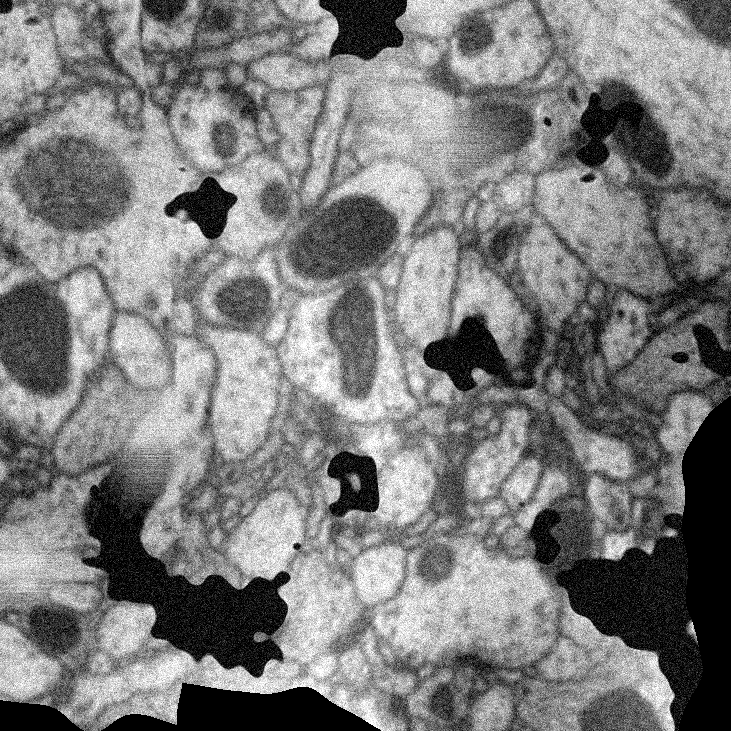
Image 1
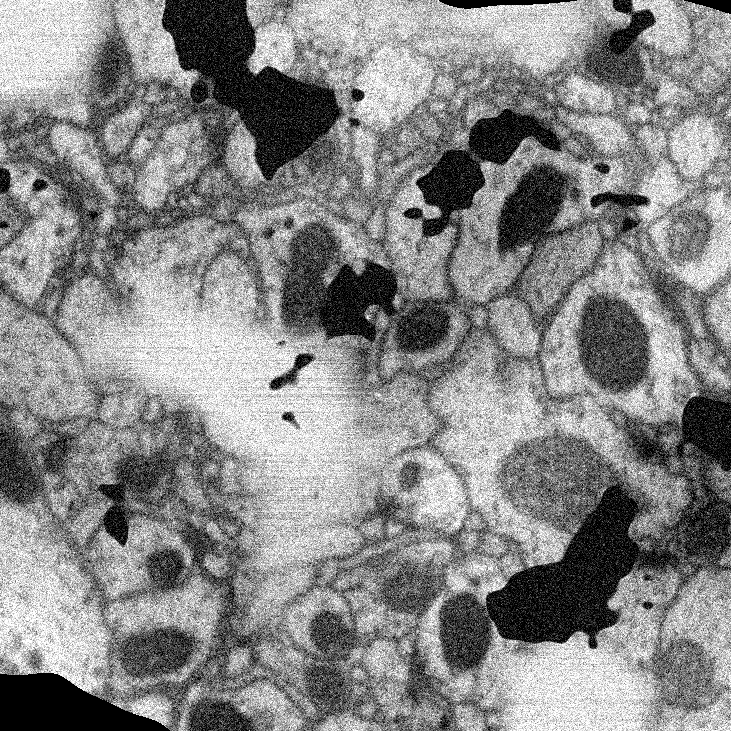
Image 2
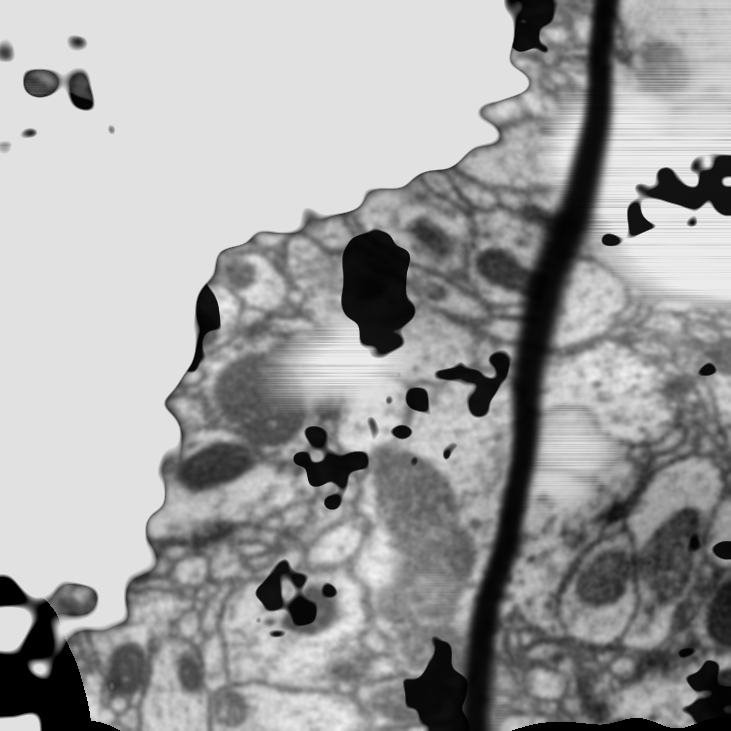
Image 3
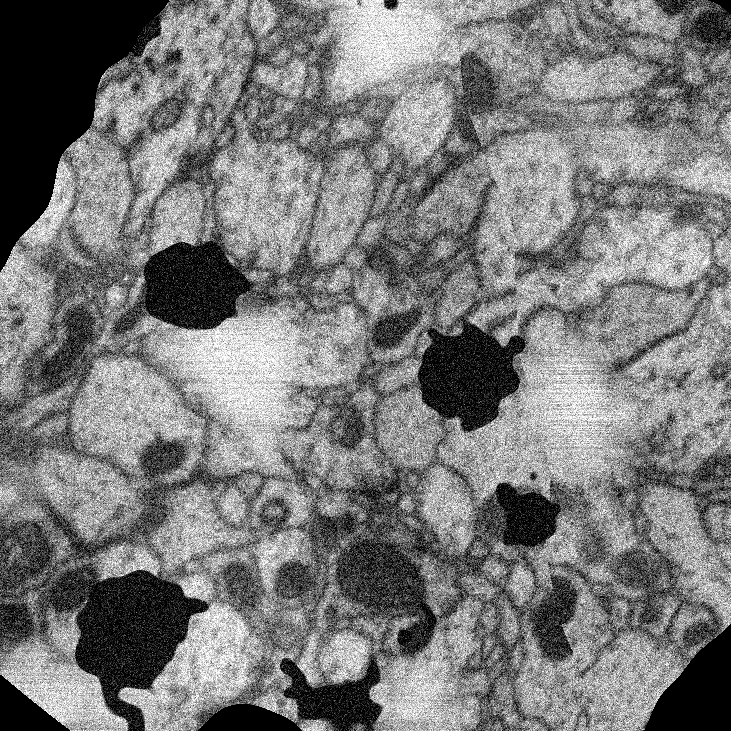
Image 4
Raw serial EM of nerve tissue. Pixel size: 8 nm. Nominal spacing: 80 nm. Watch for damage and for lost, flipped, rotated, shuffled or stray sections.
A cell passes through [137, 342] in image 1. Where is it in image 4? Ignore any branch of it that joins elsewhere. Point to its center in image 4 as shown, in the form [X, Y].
[546, 333]

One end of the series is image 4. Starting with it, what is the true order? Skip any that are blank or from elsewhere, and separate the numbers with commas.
4, 3, 2, 1

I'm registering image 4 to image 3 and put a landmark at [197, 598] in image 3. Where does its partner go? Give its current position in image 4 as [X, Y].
[491, 729]

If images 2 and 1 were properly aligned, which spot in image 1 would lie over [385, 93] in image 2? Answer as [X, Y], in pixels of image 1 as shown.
[273, 533]

